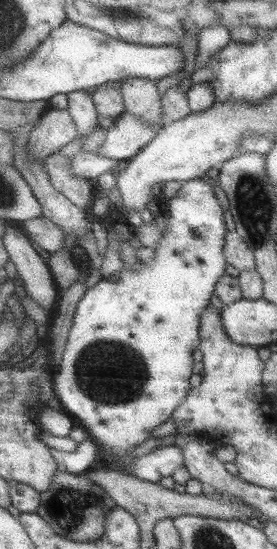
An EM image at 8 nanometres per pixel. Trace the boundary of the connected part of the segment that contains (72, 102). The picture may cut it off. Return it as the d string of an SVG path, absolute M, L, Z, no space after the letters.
M87 90L72 91L67 94L68 106L73 120L76 122L79 134L82 136L93 135L93 130L98 125L98 115L94 99Z

